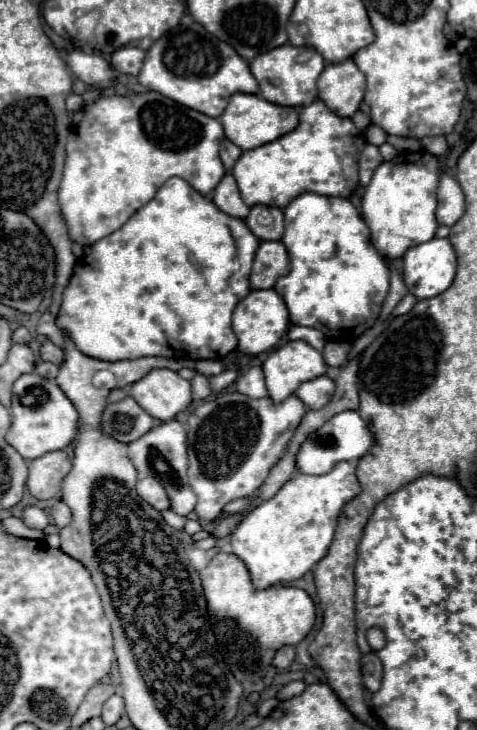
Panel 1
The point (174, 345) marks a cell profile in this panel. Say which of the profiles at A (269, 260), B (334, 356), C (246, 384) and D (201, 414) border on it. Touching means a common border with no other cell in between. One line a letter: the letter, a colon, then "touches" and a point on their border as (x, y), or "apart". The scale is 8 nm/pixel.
A: touches (252, 265)
B: apart
C: apart
D: apart

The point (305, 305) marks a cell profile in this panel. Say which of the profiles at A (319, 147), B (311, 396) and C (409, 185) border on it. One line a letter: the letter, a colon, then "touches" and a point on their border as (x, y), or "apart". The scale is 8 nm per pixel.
A: touches (315, 193)
B: apart
C: touches (370, 237)

